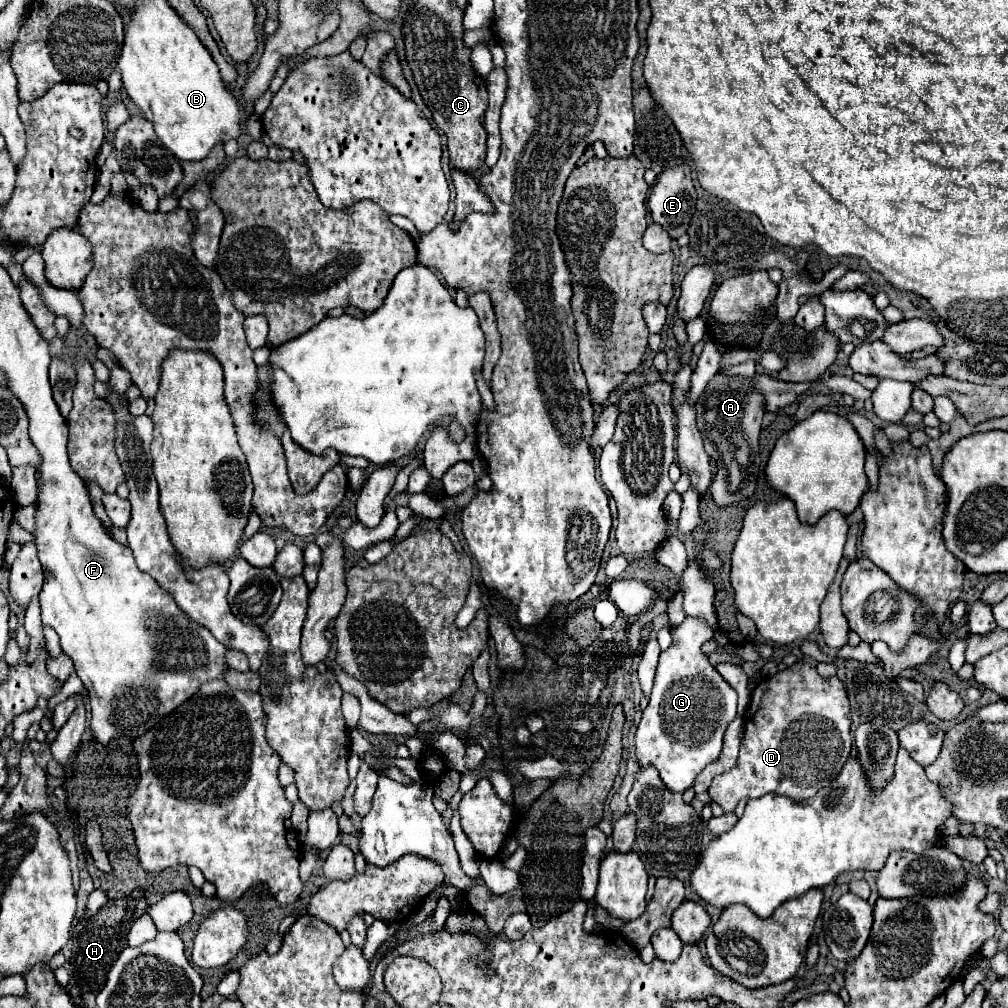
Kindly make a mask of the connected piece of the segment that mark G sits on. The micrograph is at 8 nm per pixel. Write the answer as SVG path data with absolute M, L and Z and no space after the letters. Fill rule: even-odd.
M686 616L684 622L672 630L672 646L660 654L656 680L652 688L652 698L648 708L642 714L640 726L636 730L636 762L640 766L652 766L658 770L662 782L672 792L684 792L692 786L694 778L704 770L706 764L714 762L722 752L722 736L726 726L736 718L736 690L716 672L716 668L708 662L706 654L702 654L702 644L714 638L714 630L704 624L704 620Z

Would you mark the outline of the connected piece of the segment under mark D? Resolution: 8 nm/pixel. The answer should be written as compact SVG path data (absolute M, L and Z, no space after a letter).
M796 662L794 666L786 668L784 672L778 672L776 676L772 676L770 680L758 684L752 692L752 700L750 700L750 706L744 714L744 736L742 736L742 744L740 744L740 756L736 760L736 764L724 772L724 774L718 774L710 788L708 788L708 794L712 798L712 802L720 804L724 808L724 812L734 812L736 804L740 802L740 798L756 798L756 796L764 796L764 794L782 794L782 796L788 796L796 802L800 800L806 800L810 796L814 796L820 788L828 786L840 772L842 772L842 766L846 764L846 760L850 758L850 750L852 750L852 736L850 736L850 704L848 704L848 696L846 696L846 690L844 690L844 684L840 682L840 678L822 678L816 668L808 662Z

